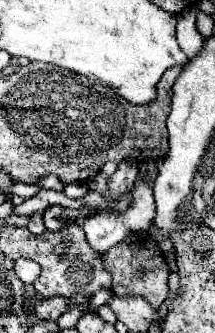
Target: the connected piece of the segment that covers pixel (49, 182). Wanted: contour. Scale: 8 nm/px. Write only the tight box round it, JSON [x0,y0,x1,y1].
[36,175,64,191]

